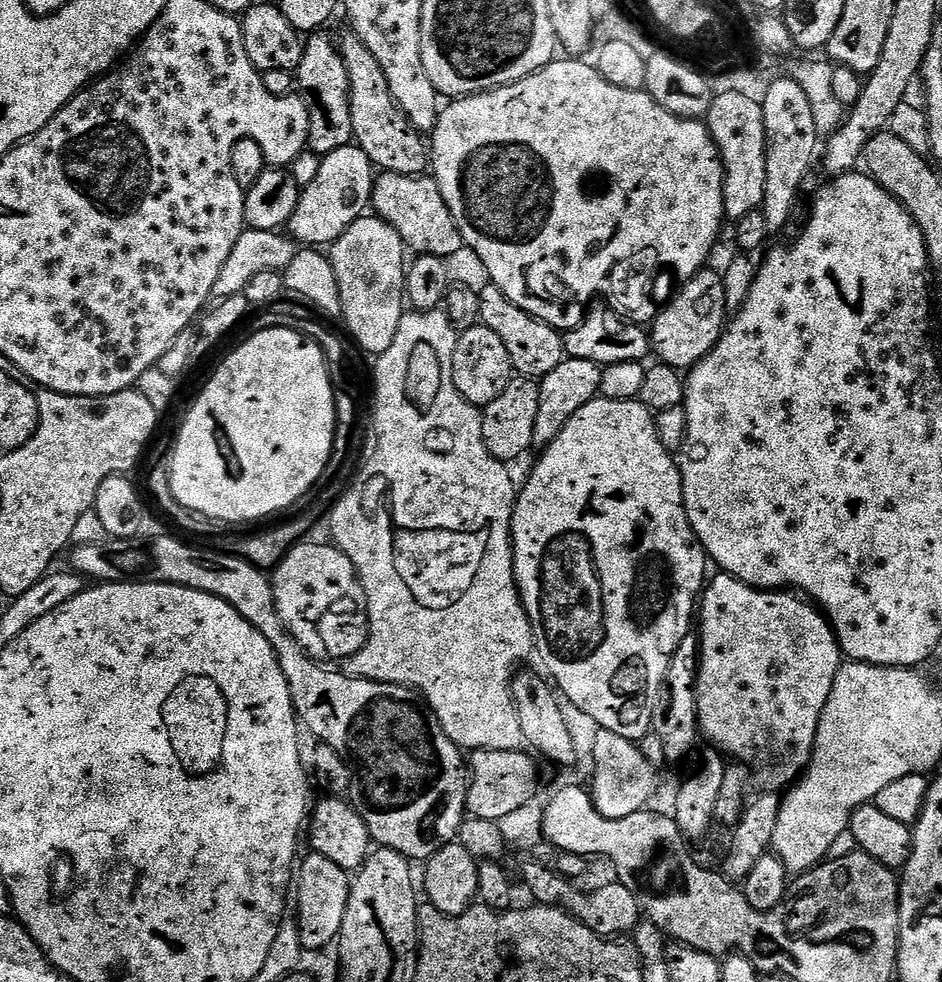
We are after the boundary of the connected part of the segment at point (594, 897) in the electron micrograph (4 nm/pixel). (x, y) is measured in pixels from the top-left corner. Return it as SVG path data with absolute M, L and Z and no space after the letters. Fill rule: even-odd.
M526 860L522 866L522 878L539 905L561 907L569 916L586 925L595 936L624 938L632 934L642 919L640 900L625 884L616 883L602 890L581 891L573 881L567 880L549 865Z

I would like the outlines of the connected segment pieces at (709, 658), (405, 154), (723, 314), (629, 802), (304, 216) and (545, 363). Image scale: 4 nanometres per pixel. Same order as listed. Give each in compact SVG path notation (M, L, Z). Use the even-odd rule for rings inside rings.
M717 575L717 580L709 579L702 592L698 604L698 639L700 642L700 673L696 679L696 697L698 698L698 722L703 739L711 747L719 750L725 757L740 761L749 767L754 774L755 783L761 784L765 793L783 793L792 788L800 779L810 762L814 750L814 738L818 734L818 722L822 718L822 710L830 698L830 690L834 686L834 678L842 663L840 644L832 624L817 605L809 602L803 595L792 590L769 590L755 588L733 576Z
M347 34L339 38L338 47L344 59L346 74L349 75L349 108L353 119L352 138L355 147L362 153L363 159L377 164L380 172L393 172L407 176L423 176L429 171L429 145L425 137L402 114L402 110L394 102L390 94L390 86L386 82L386 74L382 74L382 66L366 50L366 46L355 34Z
M702 270L694 278L683 281L679 287L680 293L665 308L661 307L657 311L656 319L650 324L650 348L654 356L656 352L655 359L659 363L668 364L677 370L691 370L699 360L706 358L706 354L710 354L710 350L714 350L726 327L730 309L726 304L724 278L719 271Z
M601 729L596 739L594 759L596 772L590 783L590 791L595 808L603 817L617 820L641 812L650 798L658 793L662 783L659 769L651 766L635 741Z
M352 150L345 151L340 156L341 160L336 160L338 158L335 155L325 155L321 159L321 166L314 182L301 187L298 207L294 209L294 218L290 218L286 229L287 235L291 236L297 245L330 246L336 241L337 236L343 234L355 220L359 220L369 211L372 202L369 185L356 185L344 180L344 176L360 168L361 161L358 156L356 161L355 155L357 156L357 153Z
M485 283L479 293L479 323L485 324L487 328L494 330L494 334L498 334L498 338L502 338L502 343L510 354L513 369L519 375L542 378L566 359L561 329L550 326L539 320L537 316L531 316L526 310L514 306L514 302L510 302L510 298L502 294L502 290L498 290L496 284Z

